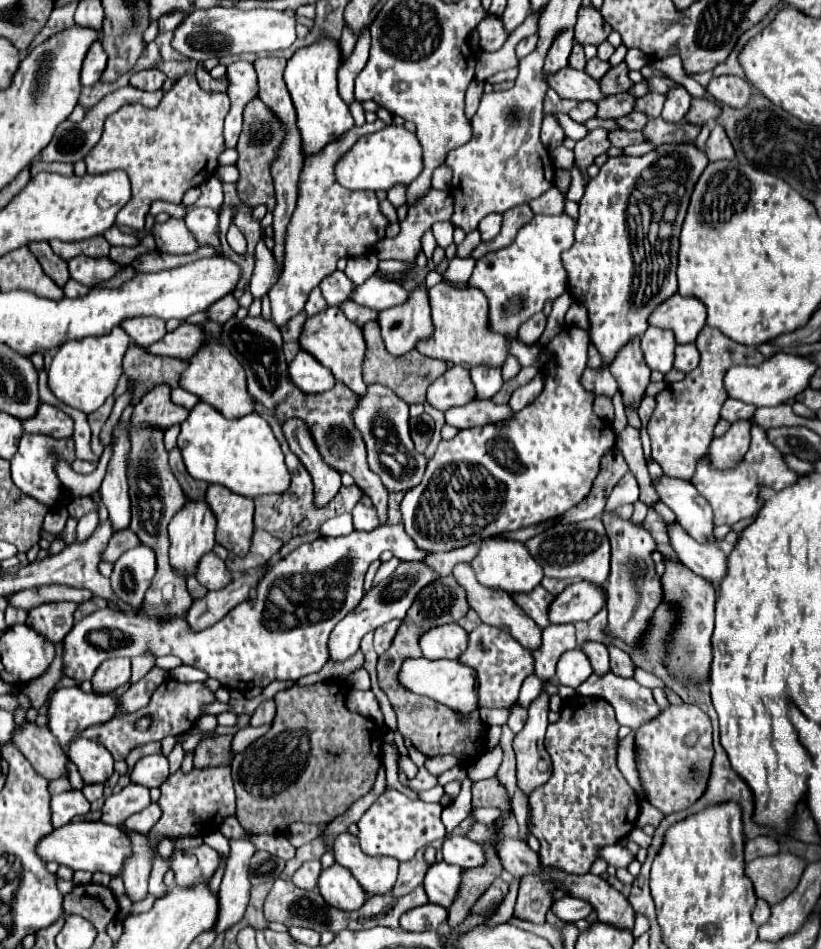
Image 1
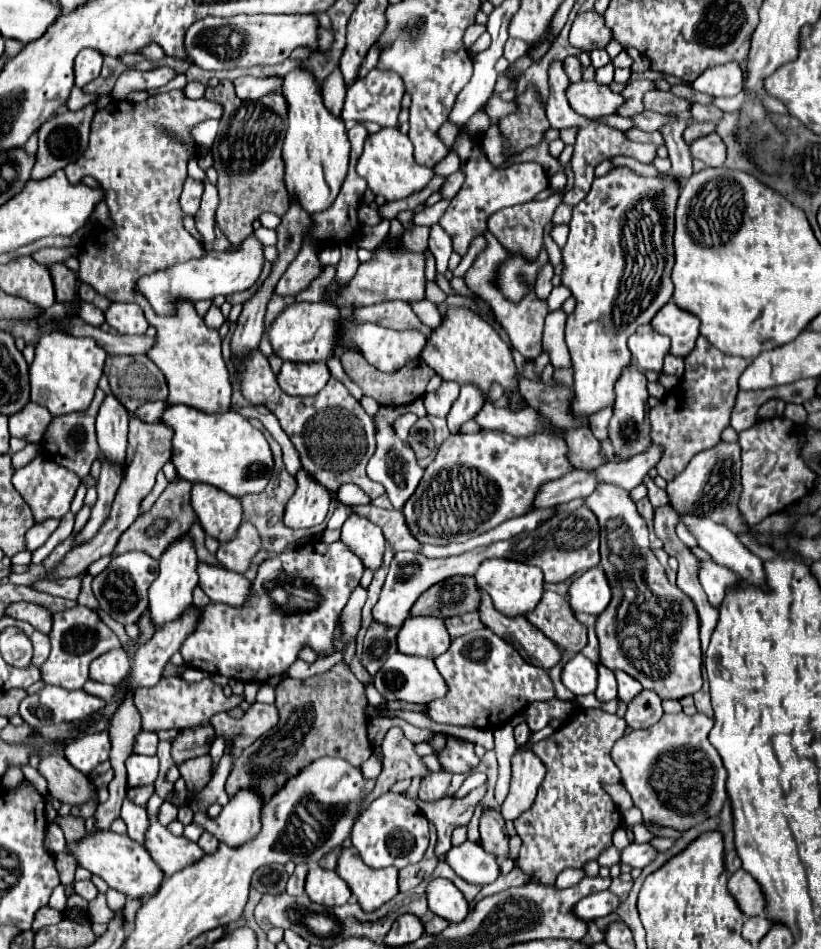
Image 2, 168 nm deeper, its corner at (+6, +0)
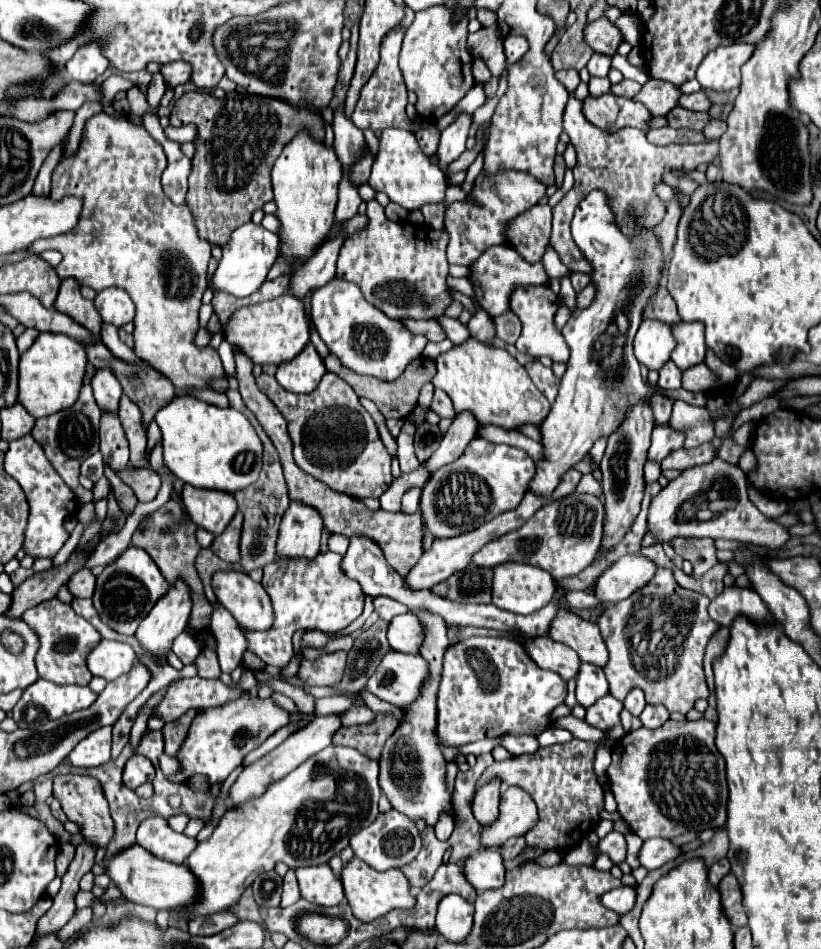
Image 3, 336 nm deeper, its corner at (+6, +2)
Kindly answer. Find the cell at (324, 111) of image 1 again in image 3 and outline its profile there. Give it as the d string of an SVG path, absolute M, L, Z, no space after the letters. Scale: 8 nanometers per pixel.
M309 130L297 132L297 136L283 148L281 156L273 166L273 192L277 204L277 218L281 220L283 256L311 258L323 244L333 220L337 206L339 182L343 178L343 166L333 146L325 146L323 140L315 140Z

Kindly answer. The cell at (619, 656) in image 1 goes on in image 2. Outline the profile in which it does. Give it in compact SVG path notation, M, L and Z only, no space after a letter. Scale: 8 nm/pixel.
M615 672L615 678L617 678L617 684L619 684L619 698L625 704L629 704L643 690L643 686L625 672Z

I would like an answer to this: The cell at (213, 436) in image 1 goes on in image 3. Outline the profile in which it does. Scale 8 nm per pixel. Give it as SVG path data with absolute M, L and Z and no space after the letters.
M181 396L161 408L155 414L155 422L163 434L165 464L179 480L223 492L237 492L257 482L263 468L263 442L241 412Z

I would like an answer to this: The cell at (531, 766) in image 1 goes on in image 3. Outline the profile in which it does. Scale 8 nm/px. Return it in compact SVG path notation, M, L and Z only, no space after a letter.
M509 786L501 796L499 818L495 824L483 828L481 844L485 848L501 846L507 838L523 836L537 824L537 806L531 796L517 786Z

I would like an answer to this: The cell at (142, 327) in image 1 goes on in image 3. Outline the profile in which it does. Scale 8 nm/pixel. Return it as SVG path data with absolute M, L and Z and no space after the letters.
M107 288L97 294L93 300L97 312L101 314L103 322L109 322L117 328L125 326L135 318L135 306L131 304L131 298L121 288Z

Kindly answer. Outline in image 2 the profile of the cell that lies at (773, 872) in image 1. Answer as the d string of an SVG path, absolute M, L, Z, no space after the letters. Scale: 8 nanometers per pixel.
M737 870L735 874L731 874L727 888L745 916L765 916L765 896L751 874L747 874L745 870Z

